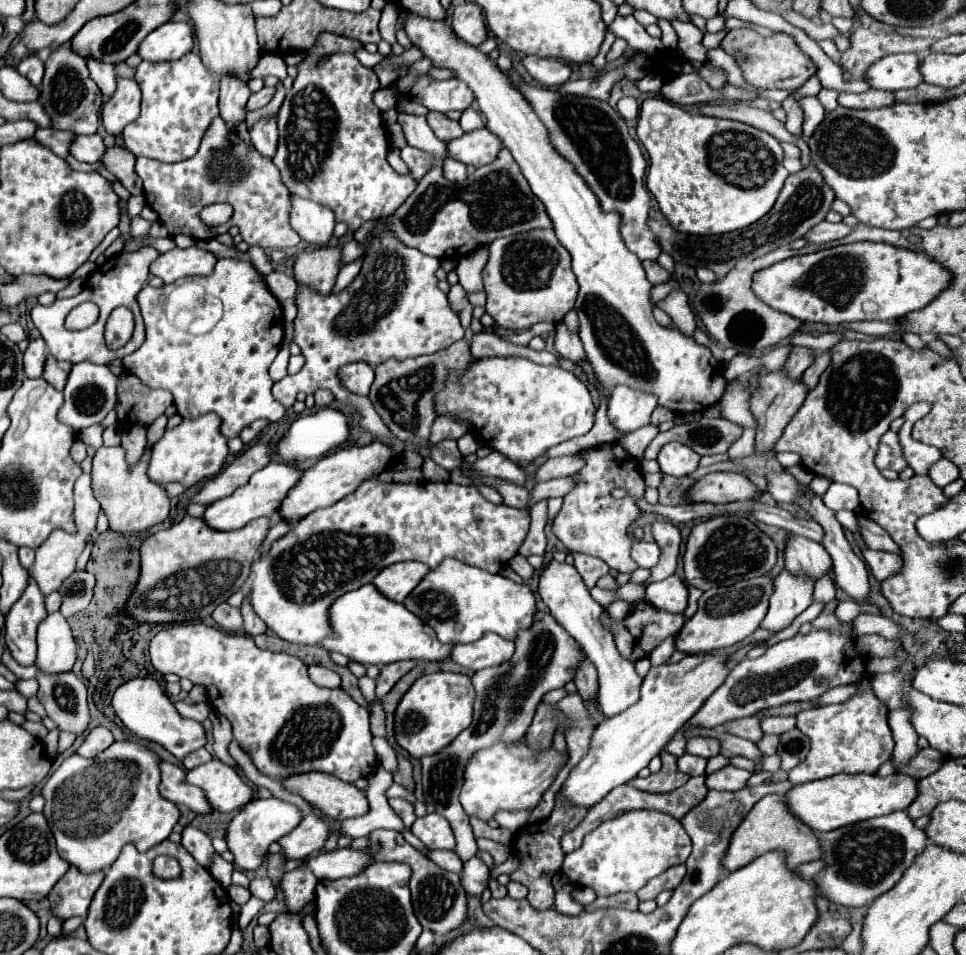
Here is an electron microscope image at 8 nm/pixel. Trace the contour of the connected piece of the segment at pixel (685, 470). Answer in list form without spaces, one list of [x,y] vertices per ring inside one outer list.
[[[669,442],[661,448],[661,452],[657,456],[657,462],[659,462],[663,474],[689,476],[691,472],[697,470],[699,458],[701,456],[697,452],[691,452],[691,448],[687,448],[685,444]]]

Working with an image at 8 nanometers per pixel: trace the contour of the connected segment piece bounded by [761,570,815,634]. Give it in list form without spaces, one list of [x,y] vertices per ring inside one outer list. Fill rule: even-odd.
[[[783,570],[775,578],[775,592],[769,600],[769,612],[761,628],[773,634],[785,630],[813,602],[813,584],[815,582],[803,576],[791,576]]]

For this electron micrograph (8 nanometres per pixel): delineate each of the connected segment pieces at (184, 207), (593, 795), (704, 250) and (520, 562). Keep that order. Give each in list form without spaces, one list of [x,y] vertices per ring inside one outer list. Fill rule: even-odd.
[[[219,116],[207,128],[193,158],[175,164],[139,158],[135,170],[143,180],[147,206],[157,212],[159,222],[165,224],[169,236],[187,234],[195,240],[211,240],[227,232],[231,226],[237,226],[249,246],[285,250],[301,242],[299,234],[289,224],[291,198],[279,178],[277,166],[273,164],[273,160],[267,160],[267,156],[259,156],[259,152],[253,146],[245,144],[243,138],[231,134],[225,120]],[[215,202],[227,202],[235,212],[227,224],[209,228],[199,220],[199,210]]]
[[[713,654],[687,656],[681,662],[667,666],[651,666],[641,686],[641,700],[617,716],[605,718],[597,726],[587,756],[583,756],[583,760],[571,770],[563,784],[565,798],[569,798],[575,806],[591,808],[603,800],[611,788],[635,778],[637,772],[665,748],[673,734],[679,732],[683,724],[723,684],[729,670],[731,666],[727,664],[727,656]]]
[[[811,164],[809,168],[805,168],[797,174],[791,174],[787,178],[775,206],[771,208],[771,212],[767,216],[763,216],[761,220],[757,220],[755,224],[751,224],[747,228],[741,228],[739,232],[729,232],[727,236],[689,236],[689,234],[681,234],[681,232],[673,230],[663,216],[649,218],[647,226],[657,236],[661,250],[671,254],[675,262],[711,268],[717,274],[717,280],[723,280],[723,276],[727,276],[727,272],[731,268],[735,268],[737,262],[755,260],[759,256],[765,256],[771,250],[787,246],[789,242],[793,242],[797,238],[803,238],[803,234],[807,230],[811,230],[819,222],[823,222],[825,214],[831,208],[833,198],[835,198],[835,194],[825,184],[821,172]]]
[[[517,554],[511,562],[509,562],[509,566],[527,582],[531,576],[533,576],[533,566],[527,562],[527,558],[525,556],[521,556],[521,554]]]

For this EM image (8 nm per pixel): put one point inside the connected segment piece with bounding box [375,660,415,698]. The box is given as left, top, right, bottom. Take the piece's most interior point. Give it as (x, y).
(391, 674)

